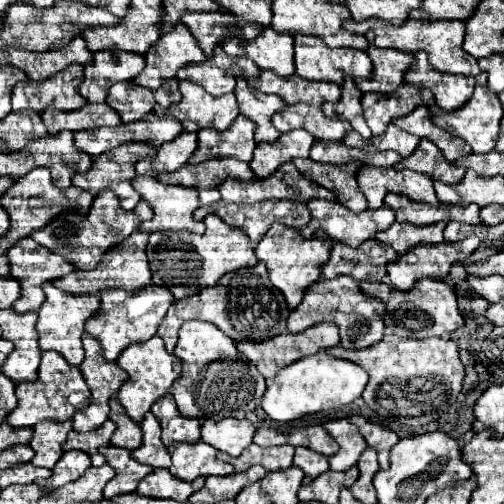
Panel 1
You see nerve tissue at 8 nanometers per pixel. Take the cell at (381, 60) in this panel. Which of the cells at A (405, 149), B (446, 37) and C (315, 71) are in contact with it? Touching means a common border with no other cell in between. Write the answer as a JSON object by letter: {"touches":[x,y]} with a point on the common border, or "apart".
{"A":"apart","B":{"touches":[391,48]},"C":{"touches":[372,67]}}

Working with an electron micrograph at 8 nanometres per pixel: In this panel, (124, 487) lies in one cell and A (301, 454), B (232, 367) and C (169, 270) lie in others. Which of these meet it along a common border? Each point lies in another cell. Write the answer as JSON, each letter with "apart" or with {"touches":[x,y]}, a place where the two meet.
{"A":"apart","B":"apart","C":"apart"}

